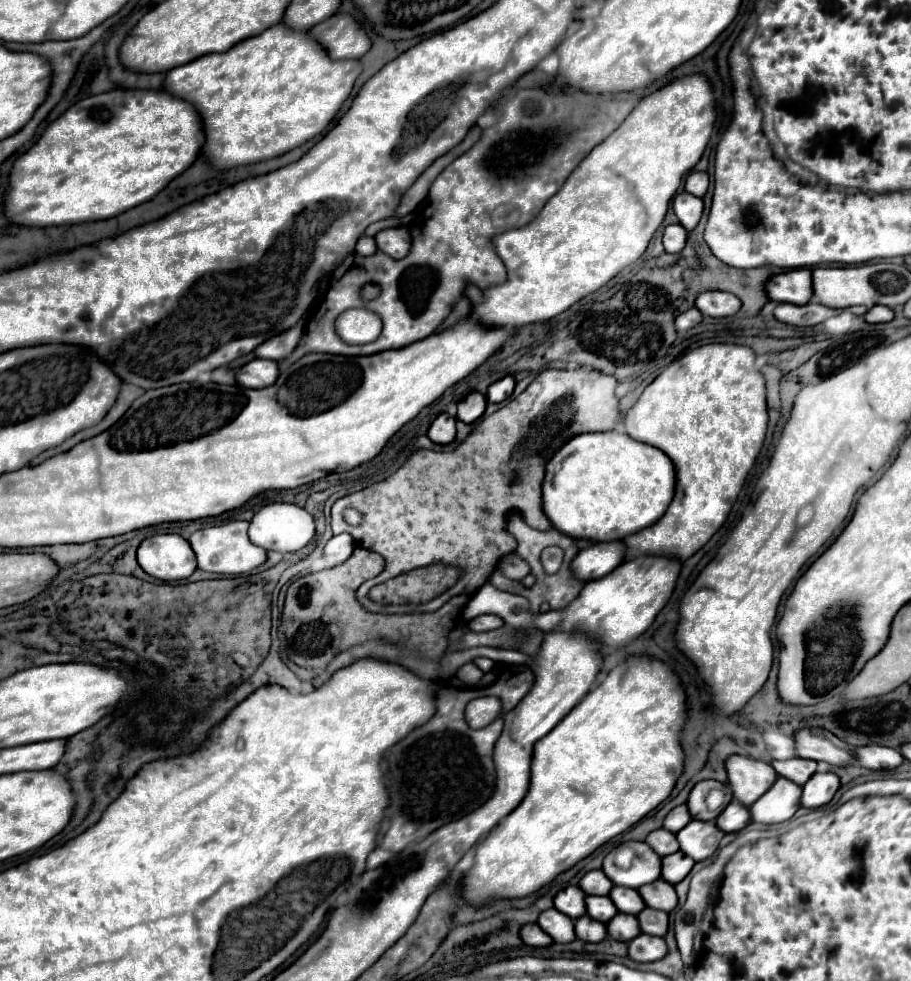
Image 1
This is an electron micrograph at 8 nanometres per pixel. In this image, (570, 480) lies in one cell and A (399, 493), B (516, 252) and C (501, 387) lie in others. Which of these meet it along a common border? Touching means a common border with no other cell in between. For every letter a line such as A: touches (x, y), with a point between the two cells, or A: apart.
A: touches (581, 434)
B: apart
C: apart

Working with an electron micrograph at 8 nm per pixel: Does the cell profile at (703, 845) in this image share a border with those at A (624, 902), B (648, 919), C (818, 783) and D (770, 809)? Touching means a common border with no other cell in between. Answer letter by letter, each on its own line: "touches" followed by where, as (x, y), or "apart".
A: apart
B: apart
C: apart
D: apart

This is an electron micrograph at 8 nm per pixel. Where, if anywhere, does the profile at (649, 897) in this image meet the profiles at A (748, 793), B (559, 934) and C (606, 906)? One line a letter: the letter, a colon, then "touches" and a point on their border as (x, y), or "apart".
A: apart
B: apart
C: apart

